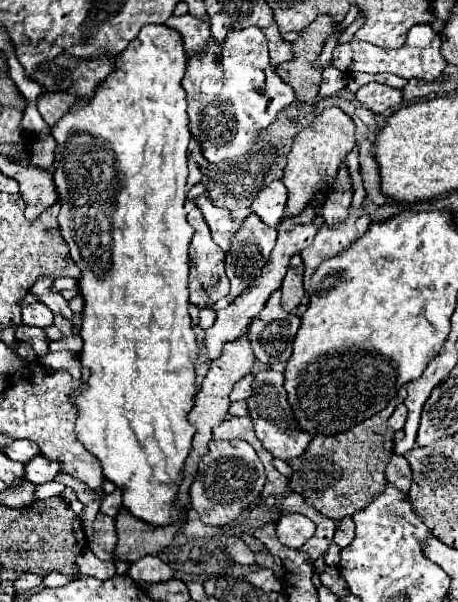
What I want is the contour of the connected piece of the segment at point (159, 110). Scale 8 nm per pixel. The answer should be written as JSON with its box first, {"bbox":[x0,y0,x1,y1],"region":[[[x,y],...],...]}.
{"bbox":[51,24,199,524],"region":[[[147,24],[141,28],[139,36],[129,42],[129,46],[119,54],[117,60],[117,70],[99,86],[95,92],[95,98],[91,100],[77,100],[73,110],[69,110],[53,128],[51,134],[57,140],[55,148],[55,164],[53,164],[53,174],[55,174],[55,184],[59,190],[59,202],[61,202],[61,212],[59,212],[59,226],[63,230],[63,238],[69,244],[71,258],[75,264],[81,268],[81,278],[79,278],[79,290],[85,300],[83,308],[83,324],[81,324],[81,338],[85,342],[81,358],[83,366],[83,386],[73,392],[73,404],[79,408],[79,418],[77,418],[77,436],[85,444],[85,448],[95,454],[101,462],[103,476],[111,480],[115,486],[123,488],[123,504],[129,508],[129,512],[149,524],[171,524],[179,520],[175,516],[175,506],[173,498],[179,490],[181,484],[181,470],[183,462],[191,450],[191,438],[195,434],[193,426],[187,422],[187,414],[193,408],[193,394],[195,394],[195,370],[193,362],[199,354],[197,342],[195,342],[195,332],[191,326],[191,316],[189,316],[189,290],[187,290],[187,276],[189,276],[189,240],[193,234],[193,228],[185,220],[185,196],[188,193],[188,187],[185,186],[185,180],[188,177],[188,146],[191,140],[189,132],[189,116],[187,116],[187,100],[185,100],[185,90],[181,86],[181,80],[187,70],[187,54],[183,50],[183,38],[179,36],[177,30],[165,26],[165,24]]]}

